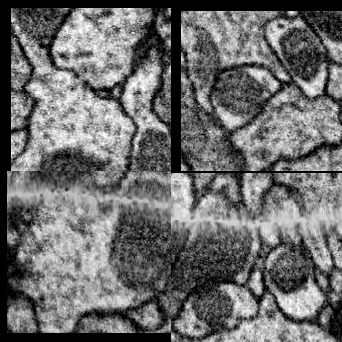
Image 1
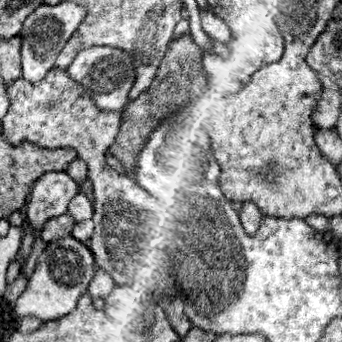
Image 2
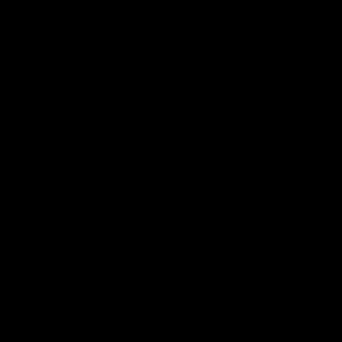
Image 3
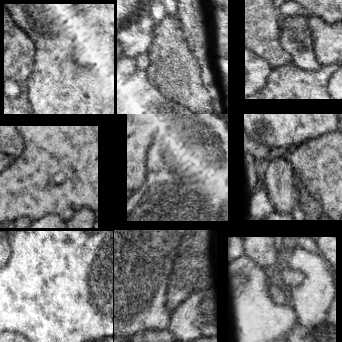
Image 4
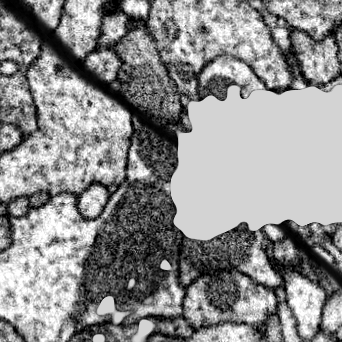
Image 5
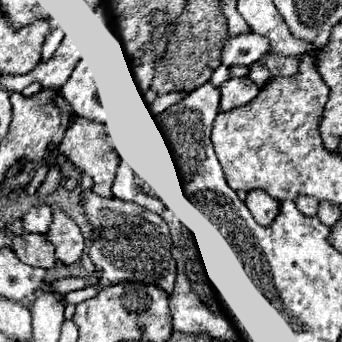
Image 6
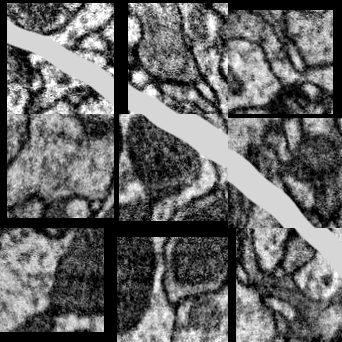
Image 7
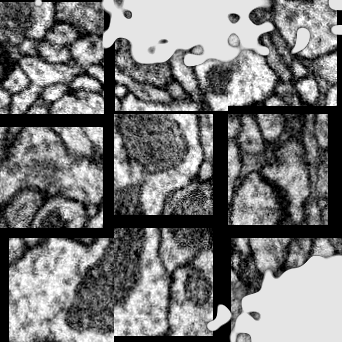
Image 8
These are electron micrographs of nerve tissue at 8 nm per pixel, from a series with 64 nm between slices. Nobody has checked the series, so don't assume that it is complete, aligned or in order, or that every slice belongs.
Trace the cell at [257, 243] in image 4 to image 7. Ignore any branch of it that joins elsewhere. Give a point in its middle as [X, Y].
[300, 250]

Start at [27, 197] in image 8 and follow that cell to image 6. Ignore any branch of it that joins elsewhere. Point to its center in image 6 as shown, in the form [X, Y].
[307, 206]

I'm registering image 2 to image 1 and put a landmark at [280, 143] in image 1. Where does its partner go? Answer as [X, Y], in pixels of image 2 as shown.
[65, 127]

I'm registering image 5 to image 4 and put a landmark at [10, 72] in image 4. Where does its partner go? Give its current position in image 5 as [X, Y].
[11, 53]

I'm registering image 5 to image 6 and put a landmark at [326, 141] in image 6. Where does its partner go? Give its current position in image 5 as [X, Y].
[30, 134]

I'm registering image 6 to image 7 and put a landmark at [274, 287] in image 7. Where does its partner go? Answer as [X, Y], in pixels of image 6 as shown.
[69, 284]

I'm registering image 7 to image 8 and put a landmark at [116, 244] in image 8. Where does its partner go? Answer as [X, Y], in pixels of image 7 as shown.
[121, 269]

